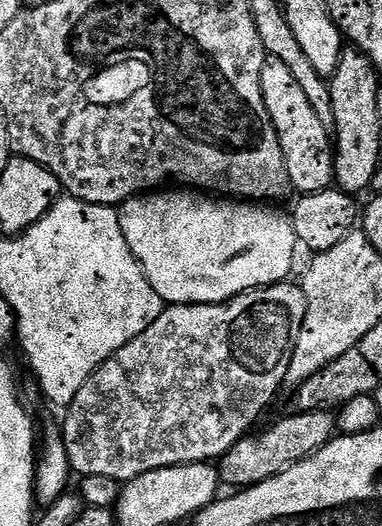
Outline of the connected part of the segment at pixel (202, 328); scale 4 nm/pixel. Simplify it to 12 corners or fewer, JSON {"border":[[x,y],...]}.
{"border":[[308,302],[168,305],[63,412],[77,476],[219,460]]}

